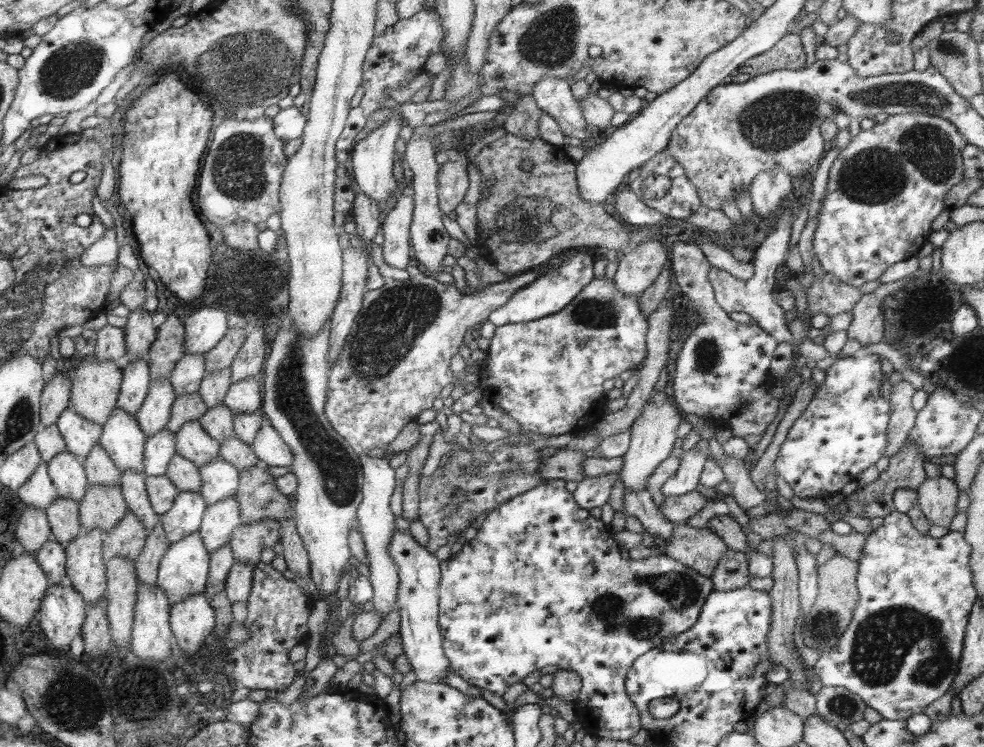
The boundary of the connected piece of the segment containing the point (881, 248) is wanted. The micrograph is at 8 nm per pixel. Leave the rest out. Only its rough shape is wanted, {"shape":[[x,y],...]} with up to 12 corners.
{"shape":[[928,112],[861,130],[812,255],[860,289],[917,256],[968,143]]}

